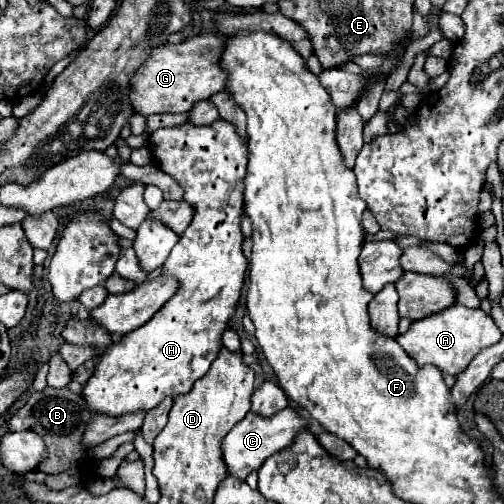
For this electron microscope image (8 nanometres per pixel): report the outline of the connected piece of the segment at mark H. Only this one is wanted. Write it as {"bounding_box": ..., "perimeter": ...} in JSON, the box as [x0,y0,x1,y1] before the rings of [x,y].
{"bounding_box":[82,120,248,418],"perimeter":[[[216,120],[210,126],[194,126],[186,122],[182,126],[160,128],[150,134],[148,148],[158,160],[160,168],[184,188],[184,200],[194,206],[196,214],[162,266],[162,276],[174,276],[180,282],[178,292],[144,326],[124,334],[120,342],[112,342],[98,358],[94,376],[82,388],[82,398],[86,398],[90,410],[94,410],[94,414],[106,414],[112,418],[132,412],[148,412],[166,396],[174,398],[178,394],[186,394],[192,384],[208,372],[222,346],[222,332],[234,314],[234,306],[244,284],[244,272],[248,268],[248,260],[242,252],[244,236],[240,232],[248,146],[240,140],[236,128],[226,120]]]}

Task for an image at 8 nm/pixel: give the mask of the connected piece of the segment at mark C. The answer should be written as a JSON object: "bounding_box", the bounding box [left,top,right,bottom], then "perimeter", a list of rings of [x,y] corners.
{"bounding_box":[222,408,304,478],"perimeter":[[[284,408],[282,412],[270,416],[270,418],[262,418],[258,414],[246,414],[246,418],[242,422],[238,422],[238,426],[234,426],[226,438],[222,440],[222,454],[224,454],[224,464],[230,476],[238,476],[238,478],[246,478],[250,472],[258,470],[262,466],[262,462],[272,456],[274,452],[286,448],[292,444],[294,436],[304,430],[304,424],[300,420],[300,416],[292,410],[292,408]]]}

